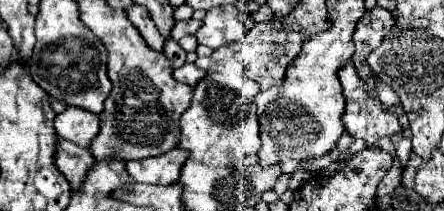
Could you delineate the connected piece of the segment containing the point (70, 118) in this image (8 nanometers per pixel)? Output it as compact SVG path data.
M66 107L60 115L56 115L54 127L62 139L88 147L98 133L98 115L80 107Z

